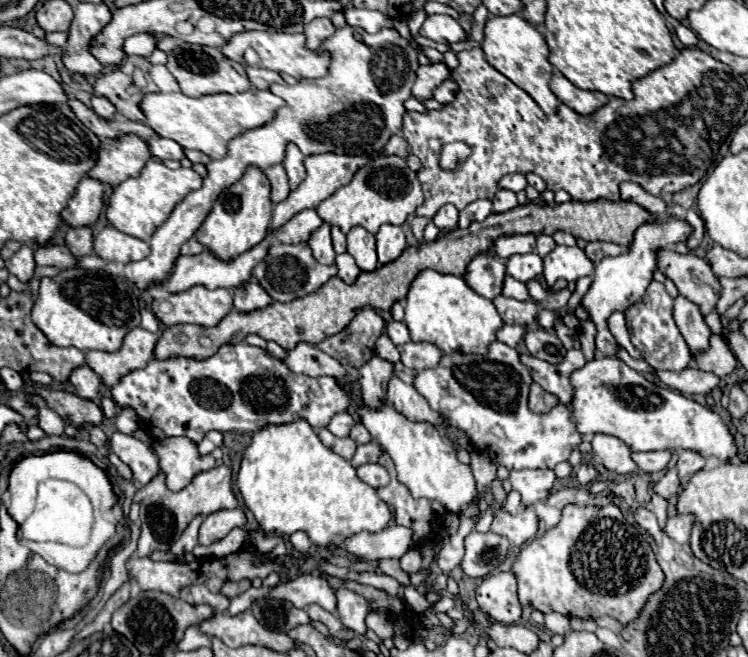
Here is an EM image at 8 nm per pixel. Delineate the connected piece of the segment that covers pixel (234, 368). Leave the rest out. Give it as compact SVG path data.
M244 341L222 345L218 353L202 361L154 357L146 367L122 377L110 391L120 407L136 411L154 439L184 435L194 443L212 429L252 435L270 423L290 423L300 417L312 427L326 427L328 421L336 413L346 411L352 401L338 379L292 373L280 359Z

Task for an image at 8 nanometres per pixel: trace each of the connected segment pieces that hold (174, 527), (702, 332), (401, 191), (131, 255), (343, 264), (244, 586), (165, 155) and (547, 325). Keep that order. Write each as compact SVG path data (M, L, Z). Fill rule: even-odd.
M226 465L198 473L190 485L178 493L166 487L166 477L160 473L148 485L138 489L134 501L140 503L140 525L142 535L138 541L138 557L150 557L154 551L168 553L170 545L180 537L194 515L210 515L218 509L236 509L238 501L232 493L232 475Z
M678 295L674 299L674 319L692 351L700 351L708 347L710 327L706 325L704 315L700 313L700 307L696 303Z
M390 155L372 159L368 165L358 169L354 179L346 187L340 187L334 195L324 199L316 207L316 211L326 223L338 225L342 233L348 233L356 225L364 227L370 233L376 233L384 223L402 225L422 203L424 193L420 189L416 173L406 165L404 159Z
M108 225L104 231L100 231L94 237L94 253L104 261L126 265L126 263L144 259L150 253L150 247L148 243Z
M342 253L336 257L336 267L338 267L338 277L346 283L354 283L358 273L360 273L360 267L356 265L354 257L350 253Z
M243 579L239 582L227 581L222 585L222 595L226 595L228 599L232 599L232 597L236 597L236 595L249 589L249 587L251 587L251 581L248 579Z
M156 137L156 139L148 139L146 141L148 147L150 147L150 153L162 161L166 159L174 159L174 161L180 161L184 157L184 151L182 147L172 141L172 139L162 139L162 137Z
M542 309L540 315L538 315L538 321L540 321L540 325L542 325L544 329L552 329L558 317L560 317L560 315L558 315L556 311L552 311L552 309Z

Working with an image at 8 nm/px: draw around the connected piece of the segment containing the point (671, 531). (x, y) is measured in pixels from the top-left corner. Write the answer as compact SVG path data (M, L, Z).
M674 515L666 521L666 535L672 537L678 543L688 543L688 535L690 535L690 527L692 527L694 517L692 515Z

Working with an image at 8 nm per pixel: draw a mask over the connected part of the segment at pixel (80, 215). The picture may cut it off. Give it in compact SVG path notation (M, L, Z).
M84 177L72 199L68 201L68 207L60 213L64 223L70 227L80 227L88 225L92 227L102 211L102 195L104 195L104 185L96 179Z

